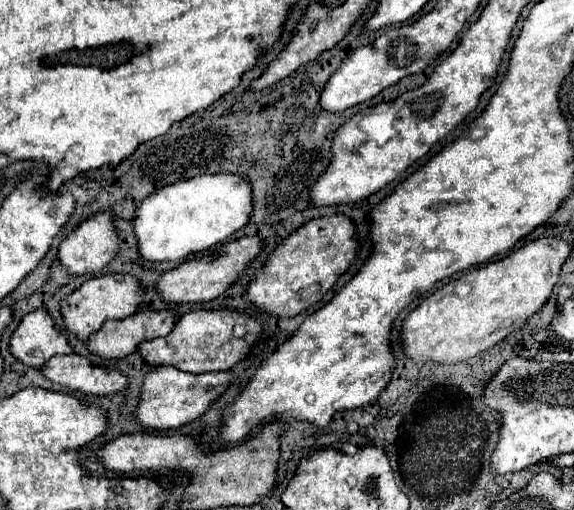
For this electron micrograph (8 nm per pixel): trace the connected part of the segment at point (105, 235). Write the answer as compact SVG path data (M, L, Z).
M98 211L96 215L92 215L90 219L82 221L78 225L76 231L72 231L58 249L58 259L64 265L64 269L72 275L84 275L84 273L94 273L100 271L102 267L106 267L118 253L120 247L120 237L118 231L114 227L112 221L112 213L110 211Z

